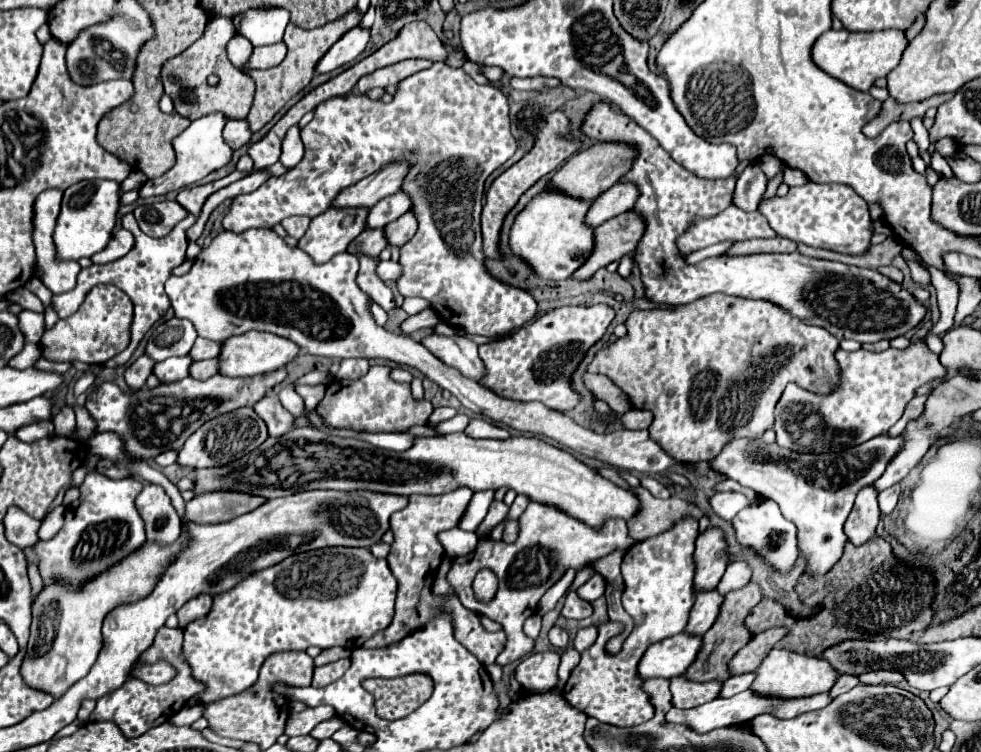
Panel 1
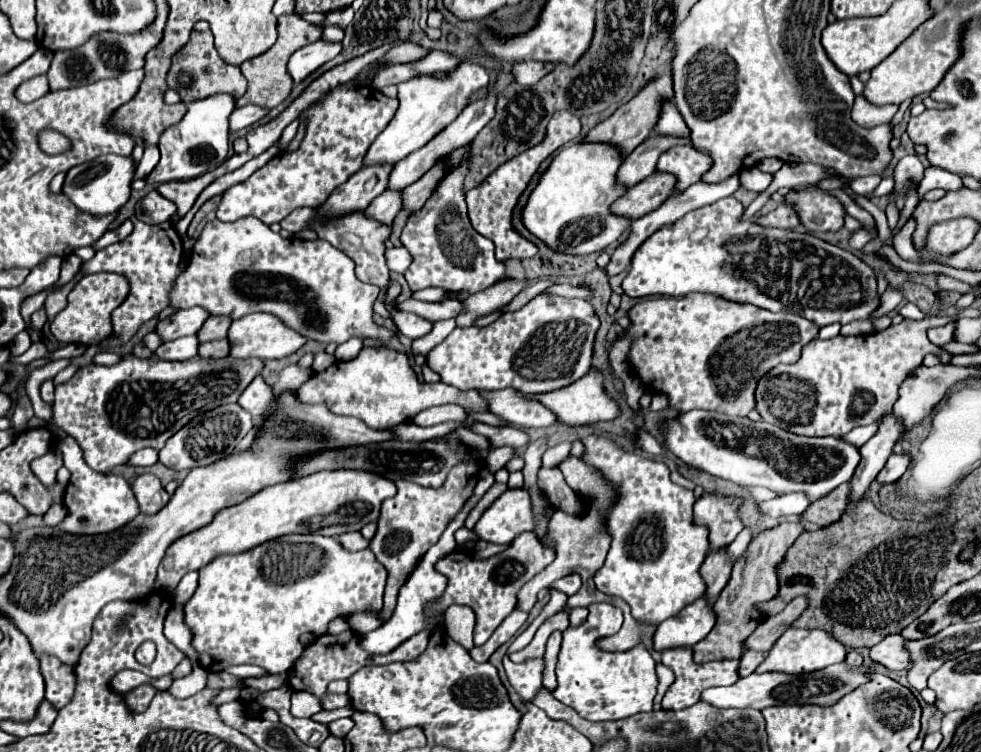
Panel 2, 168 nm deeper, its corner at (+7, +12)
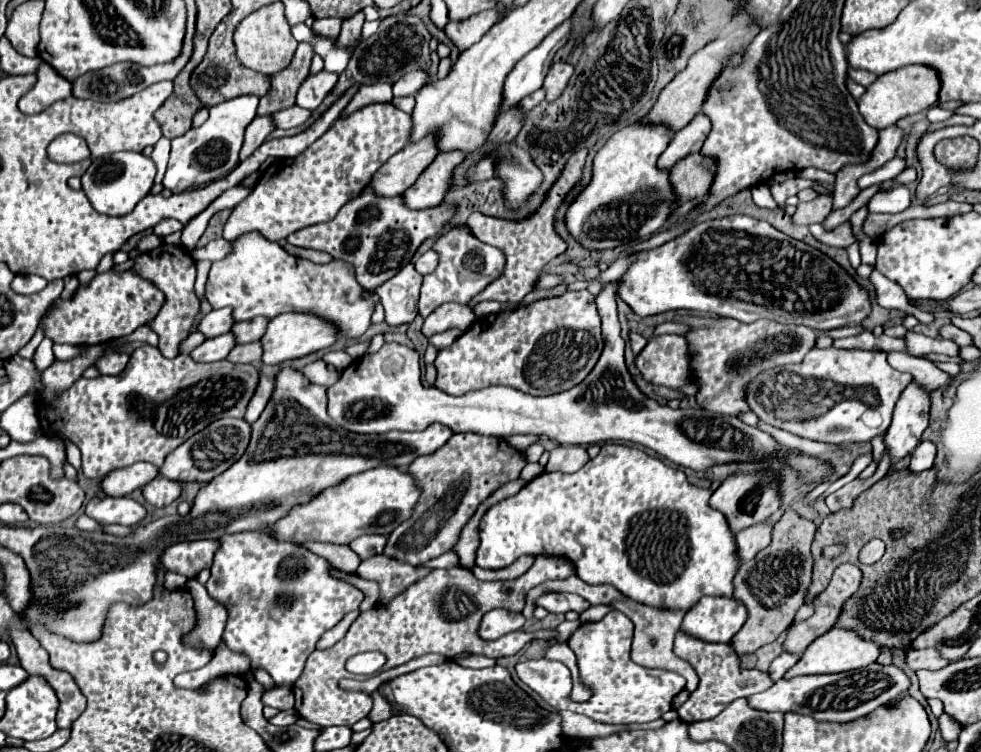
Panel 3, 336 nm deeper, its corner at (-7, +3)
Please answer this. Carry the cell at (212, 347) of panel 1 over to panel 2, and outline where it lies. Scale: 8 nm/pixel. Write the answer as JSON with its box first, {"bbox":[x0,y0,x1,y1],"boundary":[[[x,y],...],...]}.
{"bbox":[198,316,230,342],"boundary":[[[210,316],[204,326],[198,332],[200,342],[210,342],[210,340],[222,340],[228,334],[230,328],[230,318],[228,316]]]}

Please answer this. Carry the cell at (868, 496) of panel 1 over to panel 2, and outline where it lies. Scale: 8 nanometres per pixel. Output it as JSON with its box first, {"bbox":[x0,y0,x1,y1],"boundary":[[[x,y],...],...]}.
{"bbox":[850,412,904,502],"boundary":[[[892,412],[882,416],[882,422],[878,422],[878,432],[860,448],[862,460],[850,480],[852,502],[858,502],[862,498],[862,494],[870,488],[870,482],[884,468],[888,456],[892,454],[896,442],[902,436],[902,430],[904,430],[902,420],[896,418]]]}

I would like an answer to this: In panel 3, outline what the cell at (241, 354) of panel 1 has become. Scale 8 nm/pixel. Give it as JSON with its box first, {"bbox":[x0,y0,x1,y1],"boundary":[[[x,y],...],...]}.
{"bbox":[260,313,336,365],"boundary":[[[306,313],[278,315],[268,323],[266,333],[260,339],[262,363],[264,365],[280,365],[284,361],[300,359],[300,357],[306,357],[320,349],[328,349],[334,341],[336,341],[336,329],[332,329],[332,325],[320,323],[320,317],[308,317]]]}

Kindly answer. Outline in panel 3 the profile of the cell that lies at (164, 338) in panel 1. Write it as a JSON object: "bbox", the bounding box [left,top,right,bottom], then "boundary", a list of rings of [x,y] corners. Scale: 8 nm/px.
{"bbox":[198,309,234,339],"boundary":[[[218,309],[218,311],[210,311],[206,317],[202,317],[202,321],[198,323],[198,331],[206,339],[210,339],[210,337],[218,337],[222,333],[228,333],[232,325],[234,325],[232,309]]]}

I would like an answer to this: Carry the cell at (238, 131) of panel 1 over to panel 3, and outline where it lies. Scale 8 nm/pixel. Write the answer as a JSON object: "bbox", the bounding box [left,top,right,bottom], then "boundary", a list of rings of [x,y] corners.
{"bbox":[270,105,310,129],"boundary":[[[294,105],[294,107],[290,107],[290,109],[272,113],[270,117],[272,117],[272,123],[274,123],[278,129],[292,129],[292,127],[302,125],[302,123],[310,117],[310,111]]]}

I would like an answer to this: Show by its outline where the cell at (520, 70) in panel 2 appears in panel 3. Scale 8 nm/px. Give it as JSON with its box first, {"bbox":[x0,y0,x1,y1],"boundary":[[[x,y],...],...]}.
{"bbox":[544,63,574,101],"boundary":[[[554,63],[544,79],[544,91],[546,91],[546,101],[554,101],[562,89],[566,87],[568,79],[572,77],[574,73],[574,67],[570,63]]]}

